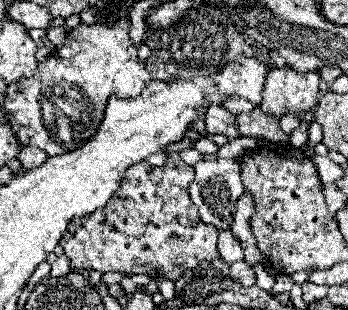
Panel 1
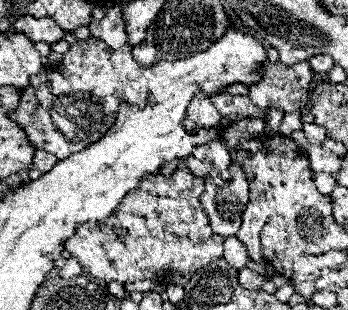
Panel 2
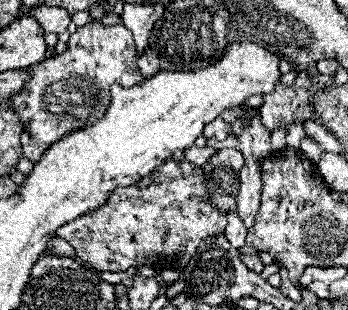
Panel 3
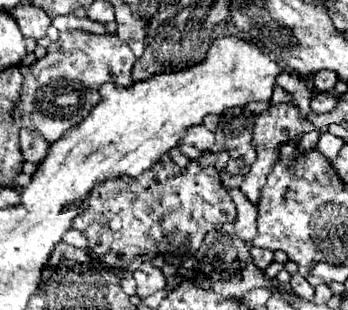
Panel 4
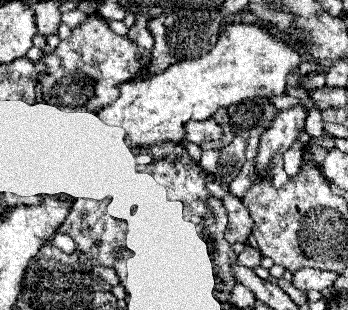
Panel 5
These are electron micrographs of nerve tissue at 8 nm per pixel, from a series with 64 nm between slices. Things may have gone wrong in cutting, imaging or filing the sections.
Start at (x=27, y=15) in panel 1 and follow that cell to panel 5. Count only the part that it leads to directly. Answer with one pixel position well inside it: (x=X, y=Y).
(x=46, y=13)

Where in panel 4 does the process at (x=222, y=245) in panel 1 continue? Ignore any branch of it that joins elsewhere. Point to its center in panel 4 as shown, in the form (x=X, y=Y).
(x=246, y=215)

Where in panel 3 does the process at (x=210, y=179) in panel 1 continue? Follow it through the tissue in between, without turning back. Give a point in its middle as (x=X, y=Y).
(x=222, y=172)

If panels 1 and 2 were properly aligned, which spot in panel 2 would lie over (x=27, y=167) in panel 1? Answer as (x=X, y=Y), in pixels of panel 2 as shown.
(x=35, y=172)

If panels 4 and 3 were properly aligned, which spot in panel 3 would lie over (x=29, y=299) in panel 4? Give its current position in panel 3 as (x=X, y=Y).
(x=16, y=298)

